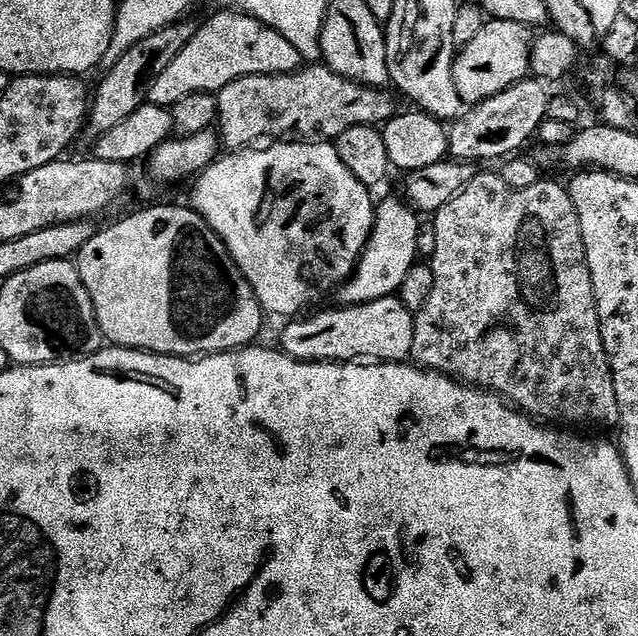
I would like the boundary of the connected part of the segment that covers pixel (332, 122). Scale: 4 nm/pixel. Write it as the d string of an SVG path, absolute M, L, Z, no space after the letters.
M323 63L302 66L297 72L277 76L247 76L230 82L221 92L215 93L218 102L218 135L223 147L228 150L244 150L255 145L263 136L268 138L299 138L304 142L334 142L346 130L354 126L383 126L397 115L397 97L384 88L358 84L338 75Z

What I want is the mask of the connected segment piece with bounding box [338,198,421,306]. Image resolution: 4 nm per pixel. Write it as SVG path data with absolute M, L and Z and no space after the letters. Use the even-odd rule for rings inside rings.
M403 199L379 201L376 208L376 222L372 226L372 237L368 239L364 253L360 261L356 263L351 276L340 285L338 289L339 303L344 306L353 304L365 304L366 302L378 302L378 298L395 296L399 293L406 274L410 274L413 264L417 263L416 247L420 244L420 220L421 217Z

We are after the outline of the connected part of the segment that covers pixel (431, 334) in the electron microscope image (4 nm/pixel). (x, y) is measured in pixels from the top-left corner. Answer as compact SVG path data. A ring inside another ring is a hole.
M481 171L464 189L442 210L434 213L436 225L432 228L432 273L434 290L426 298L426 306L415 313L414 346L411 359L419 367L430 372L442 372L468 386L485 389L511 404L513 408L531 416L540 422L552 426L580 426L576 424L613 424L619 425L618 394L614 394L614 378L608 355L602 342L600 319L594 298L594 286L590 282L590 270L586 262L586 246L582 242L582 226L578 222L578 210L570 198L567 187L562 183L555 184L555 179L542 178L530 190L515 192L495 172Z

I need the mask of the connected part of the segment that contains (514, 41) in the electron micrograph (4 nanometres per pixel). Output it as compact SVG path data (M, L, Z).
M489 19L471 42L466 42L456 53L452 64L454 86L460 100L473 106L483 100L494 98L504 88L514 86L530 72L530 50L534 39L533 29L518 22L502 22Z

